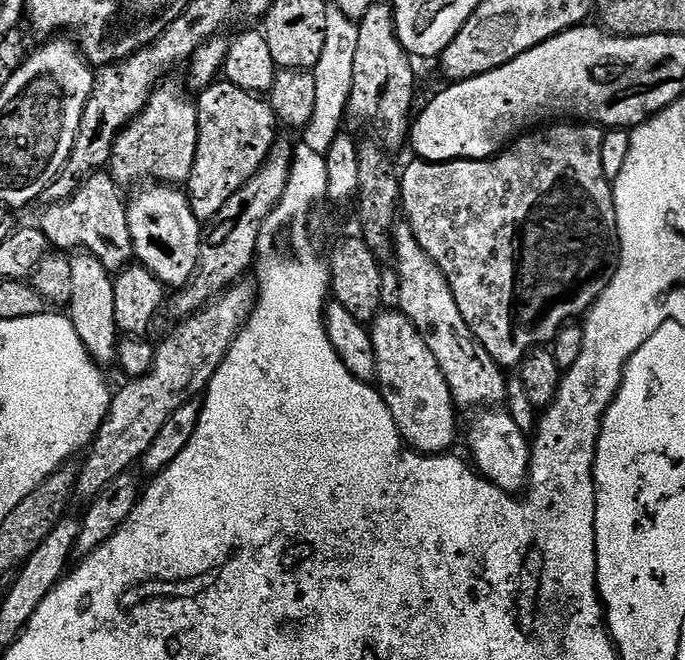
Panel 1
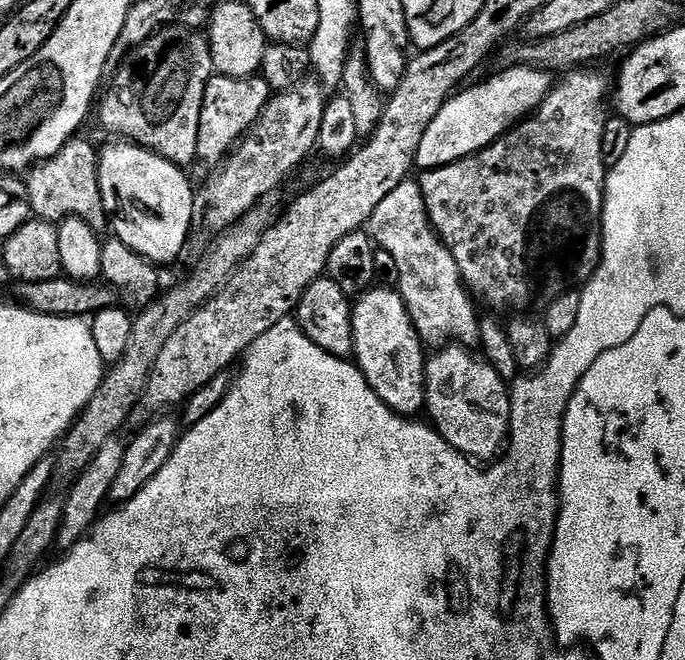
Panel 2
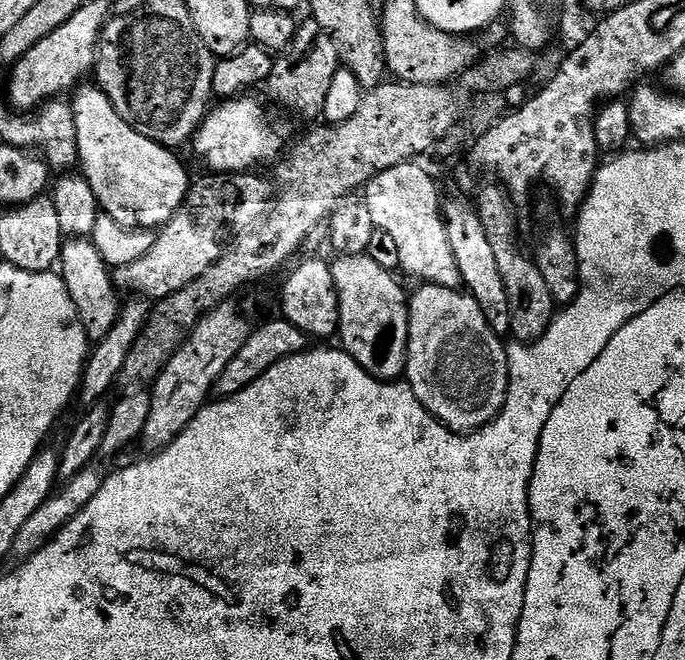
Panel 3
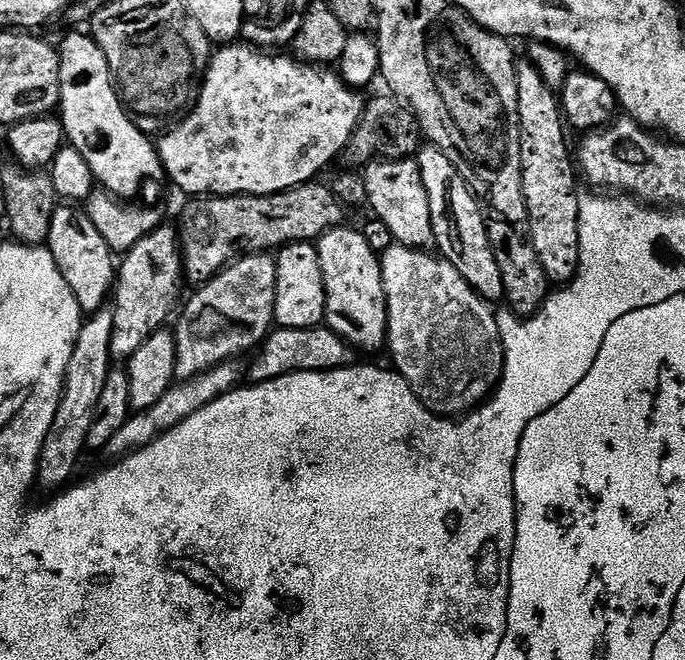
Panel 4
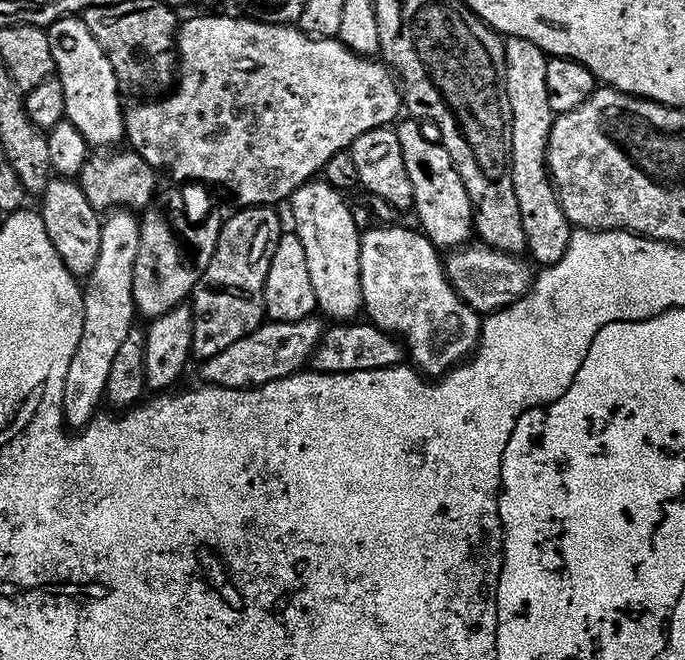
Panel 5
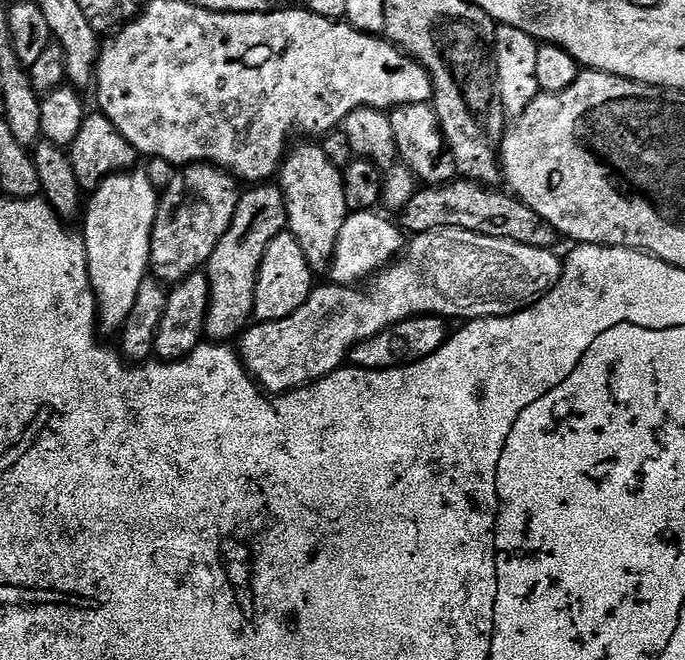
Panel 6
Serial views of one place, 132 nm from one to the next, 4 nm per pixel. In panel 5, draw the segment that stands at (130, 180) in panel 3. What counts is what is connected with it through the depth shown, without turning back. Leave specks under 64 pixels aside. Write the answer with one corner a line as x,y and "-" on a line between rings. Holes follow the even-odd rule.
79,15
64,16
48,25
46,31
56,63
55,75
62,82
62,90
66,90
66,118
78,126
82,138
86,138
93,149
108,150
119,145
116,143
126,136
126,108
120,105
120,83
114,74
114,66
110,66
110,58
106,58
102,46
98,46
98,38
90,34
86,22

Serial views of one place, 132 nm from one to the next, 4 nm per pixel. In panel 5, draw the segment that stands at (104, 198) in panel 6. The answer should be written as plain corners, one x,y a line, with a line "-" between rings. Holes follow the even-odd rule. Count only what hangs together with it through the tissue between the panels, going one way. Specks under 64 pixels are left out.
116,210
103,221
102,250
98,250
98,262
94,270
86,277
83,285
84,293
84,325
82,340
78,342
78,350
74,354
74,362
70,362
70,370
64,383
64,423
69,429
83,430
97,419
96,412
105,403
104,391
106,381
110,379
110,369
117,356
122,342
134,331
135,320
138,320
136,303
134,302
134,262
138,262
138,246
140,245
140,220
131,211

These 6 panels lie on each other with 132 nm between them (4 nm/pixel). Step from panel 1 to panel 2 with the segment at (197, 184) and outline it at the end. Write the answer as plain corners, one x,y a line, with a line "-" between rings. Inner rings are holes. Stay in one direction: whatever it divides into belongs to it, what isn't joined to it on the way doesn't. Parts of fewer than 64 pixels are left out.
213,74
206,86
206,98
202,98
202,118
198,122
198,150
197,157
208,164
219,165
228,159
228,153
244,139
244,133
249,132
258,122
262,110
272,99
274,90
264,81
264,77
257,74
246,78
230,78

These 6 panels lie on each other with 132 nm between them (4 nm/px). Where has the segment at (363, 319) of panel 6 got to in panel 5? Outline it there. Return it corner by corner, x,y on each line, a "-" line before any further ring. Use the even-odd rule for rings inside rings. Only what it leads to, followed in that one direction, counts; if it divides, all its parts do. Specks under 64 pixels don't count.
465,246
453,251
447,257
446,271
452,289
475,312
481,314
501,312
503,308
509,308
512,304
517,304
532,289
534,271
532,272
533,265
527,259
511,256
487,246
472,247
-
316,318
285,324
265,322
258,331
242,338
242,342
234,342
230,350
222,350
222,354
203,361
199,365
200,376
204,379
201,381
217,388
264,388
275,380
285,380
287,376
295,376
305,371
325,335
326,328
323,328

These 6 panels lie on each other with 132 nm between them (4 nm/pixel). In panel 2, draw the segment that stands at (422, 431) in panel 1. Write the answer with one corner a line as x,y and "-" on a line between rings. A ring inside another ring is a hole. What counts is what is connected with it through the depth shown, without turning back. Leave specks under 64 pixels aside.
373,286
352,304
354,363
378,398
400,416
409,418
425,411
424,366
426,348
395,287

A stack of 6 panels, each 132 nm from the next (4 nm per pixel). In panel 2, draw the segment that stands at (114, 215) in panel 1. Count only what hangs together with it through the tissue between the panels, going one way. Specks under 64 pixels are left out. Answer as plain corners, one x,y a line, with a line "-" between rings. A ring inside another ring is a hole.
73,138
48,160
42,160
27,173
28,197
33,213
39,219
59,222
77,216
93,230
103,233
109,227
110,217
102,202
100,189
100,153
97,145
88,140

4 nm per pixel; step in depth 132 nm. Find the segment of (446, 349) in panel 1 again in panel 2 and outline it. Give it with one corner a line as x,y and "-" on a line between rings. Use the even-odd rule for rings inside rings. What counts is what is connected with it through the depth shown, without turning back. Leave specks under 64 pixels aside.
415,179
403,180
393,192
382,198
370,221
370,235
379,247
385,248
395,259
398,291
406,302
406,310
421,341
428,346
444,346
449,342
461,346
479,345
480,321
474,297
464,286
454,254
450,254
432,227
424,195

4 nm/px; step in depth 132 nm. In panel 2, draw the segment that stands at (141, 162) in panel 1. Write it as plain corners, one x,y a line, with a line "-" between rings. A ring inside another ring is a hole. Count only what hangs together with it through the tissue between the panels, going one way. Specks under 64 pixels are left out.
173,22
165,27
159,28
152,36
146,38
142,43
137,44
131,52
123,57
124,61
120,64
120,69
112,76
112,85
107,88
103,96
98,102
98,112
100,108
100,120
112,132
117,132
117,137
123,138
125,141
139,144
141,148
148,148
151,152
156,152
159,156
164,156
172,164
188,166
191,160
197,159
196,151
198,150
198,122
202,118
202,98
206,98
206,86
210,82
210,78
214,74
212,67
212,51
208,45
207,35
203,31
197,30
195,27
185,26
180,22

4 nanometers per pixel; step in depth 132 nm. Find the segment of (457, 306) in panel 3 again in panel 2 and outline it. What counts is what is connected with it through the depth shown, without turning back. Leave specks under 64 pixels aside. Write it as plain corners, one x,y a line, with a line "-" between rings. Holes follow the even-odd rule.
455,342
441,347
427,357
424,366
424,402
426,416
436,433
454,450
461,452
476,462
492,462
505,451
510,430
510,410
512,398
510,388
499,376
497,370
483,355
475,356
473,349

